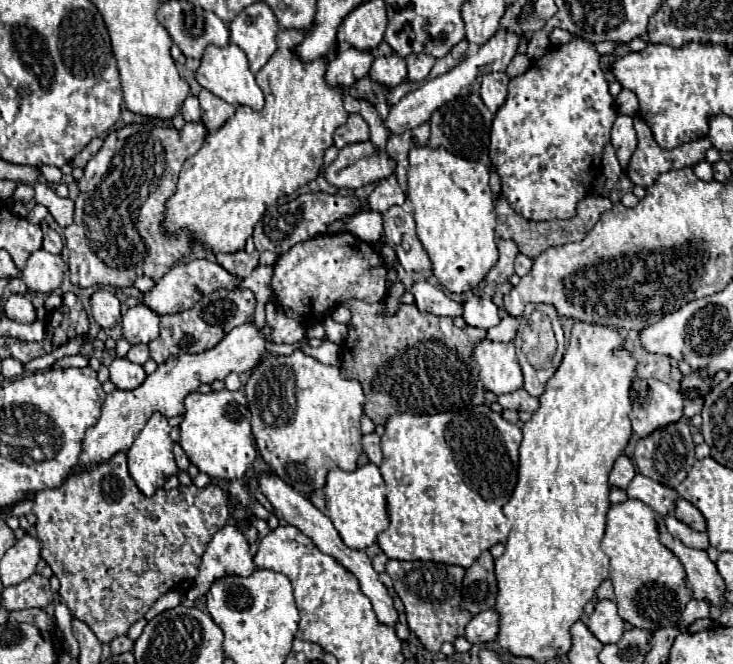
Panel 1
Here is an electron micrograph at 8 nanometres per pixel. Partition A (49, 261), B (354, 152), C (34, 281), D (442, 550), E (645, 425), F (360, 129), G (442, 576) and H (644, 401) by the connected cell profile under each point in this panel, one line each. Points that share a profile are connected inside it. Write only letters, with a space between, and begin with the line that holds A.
A C
B
D
E H
F
G

